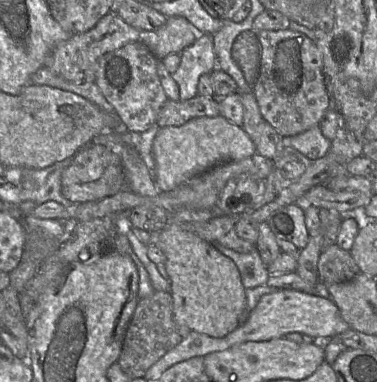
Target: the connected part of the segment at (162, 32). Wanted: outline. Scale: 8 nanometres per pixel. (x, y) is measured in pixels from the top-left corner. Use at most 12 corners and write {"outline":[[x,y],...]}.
{"outline":[[169,17],[140,41],[158,60],[193,44],[198,30],[184,17]]}

